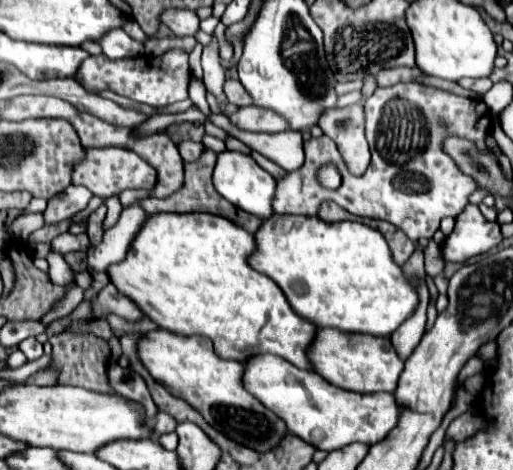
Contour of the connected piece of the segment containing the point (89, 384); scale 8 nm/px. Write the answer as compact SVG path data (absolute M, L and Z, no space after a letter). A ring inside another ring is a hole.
M65 333L65 339L53 339L53 357L49 363L49 369L59 371L57 377L57 385L77 385L83 389L91 389L97 393L107 393L107 395L117 395L109 381L107 381L107 361L109 361L109 345L99 339L99 337L91 337L91 335L71 335Z

